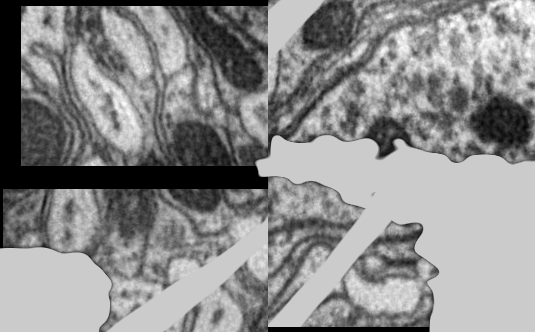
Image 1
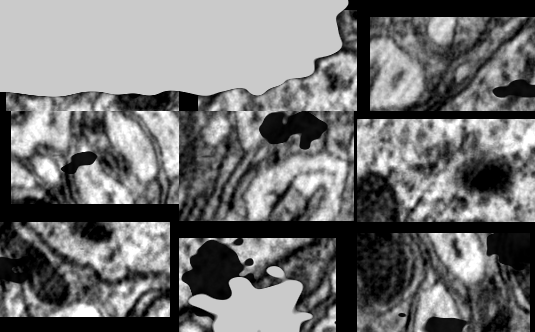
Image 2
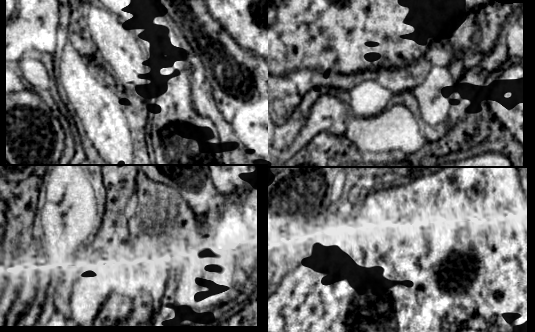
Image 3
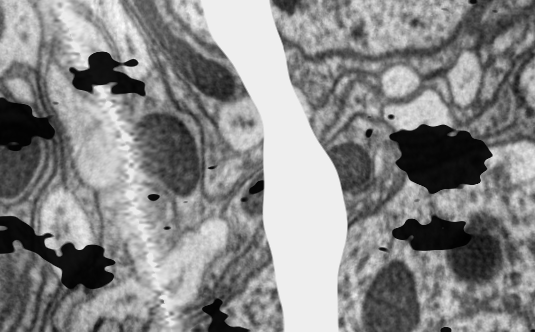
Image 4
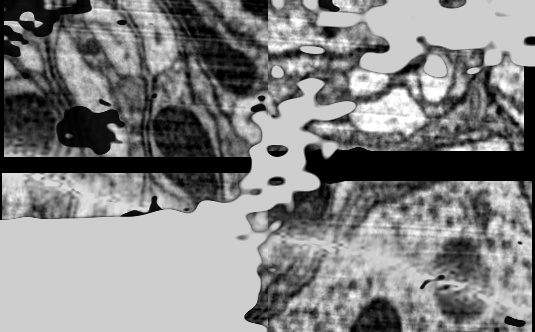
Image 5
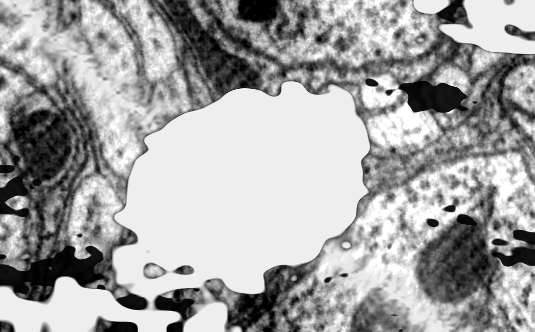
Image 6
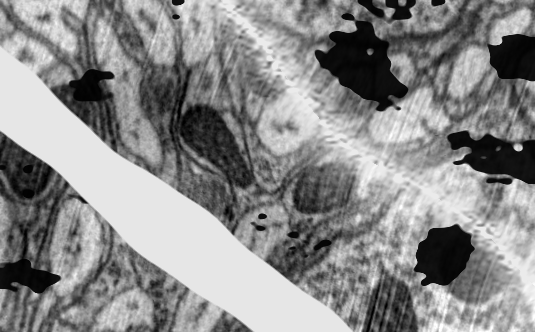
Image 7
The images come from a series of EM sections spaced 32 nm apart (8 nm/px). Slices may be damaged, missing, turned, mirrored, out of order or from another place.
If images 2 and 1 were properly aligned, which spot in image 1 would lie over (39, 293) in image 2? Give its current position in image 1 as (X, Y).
(233, 78)

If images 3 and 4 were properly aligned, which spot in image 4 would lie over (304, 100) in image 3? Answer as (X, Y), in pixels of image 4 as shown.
(337, 84)

